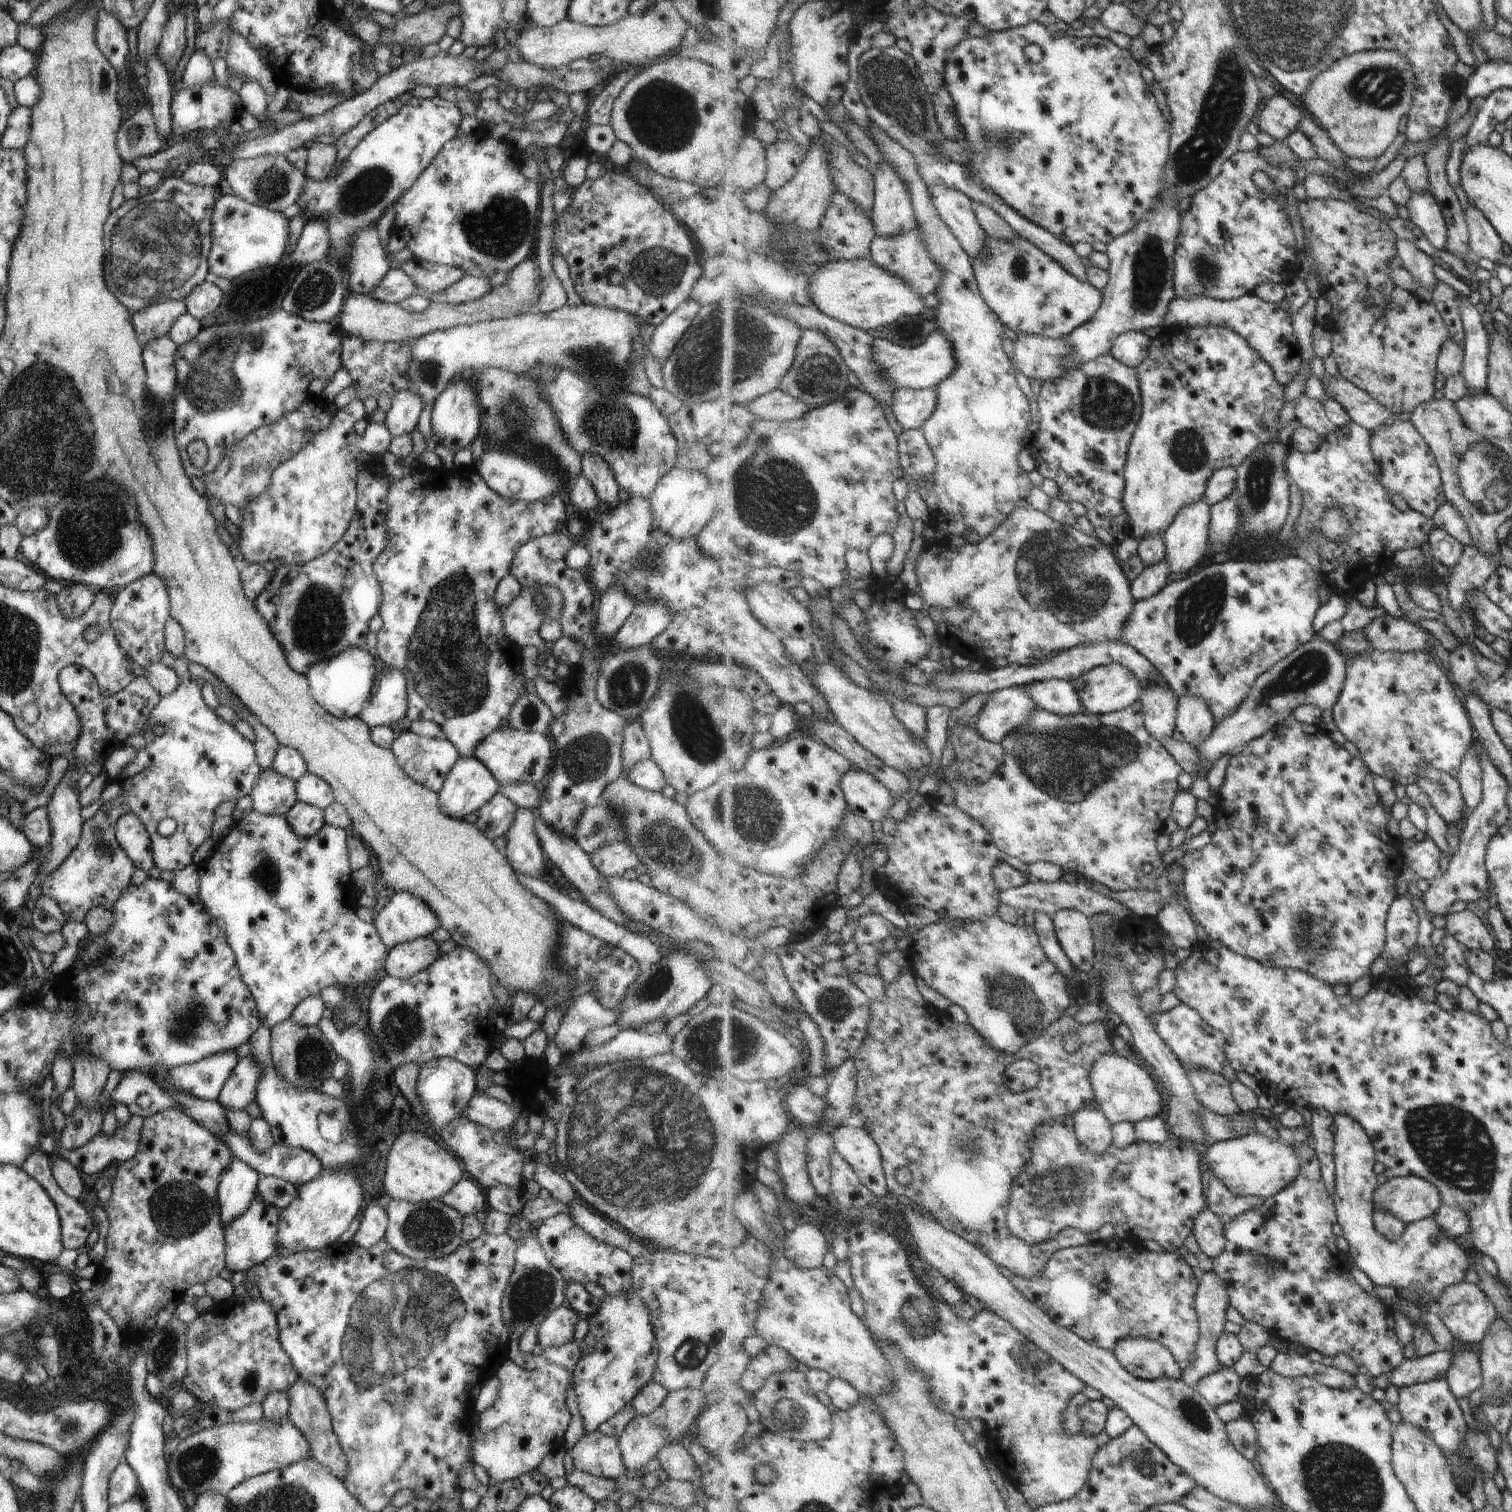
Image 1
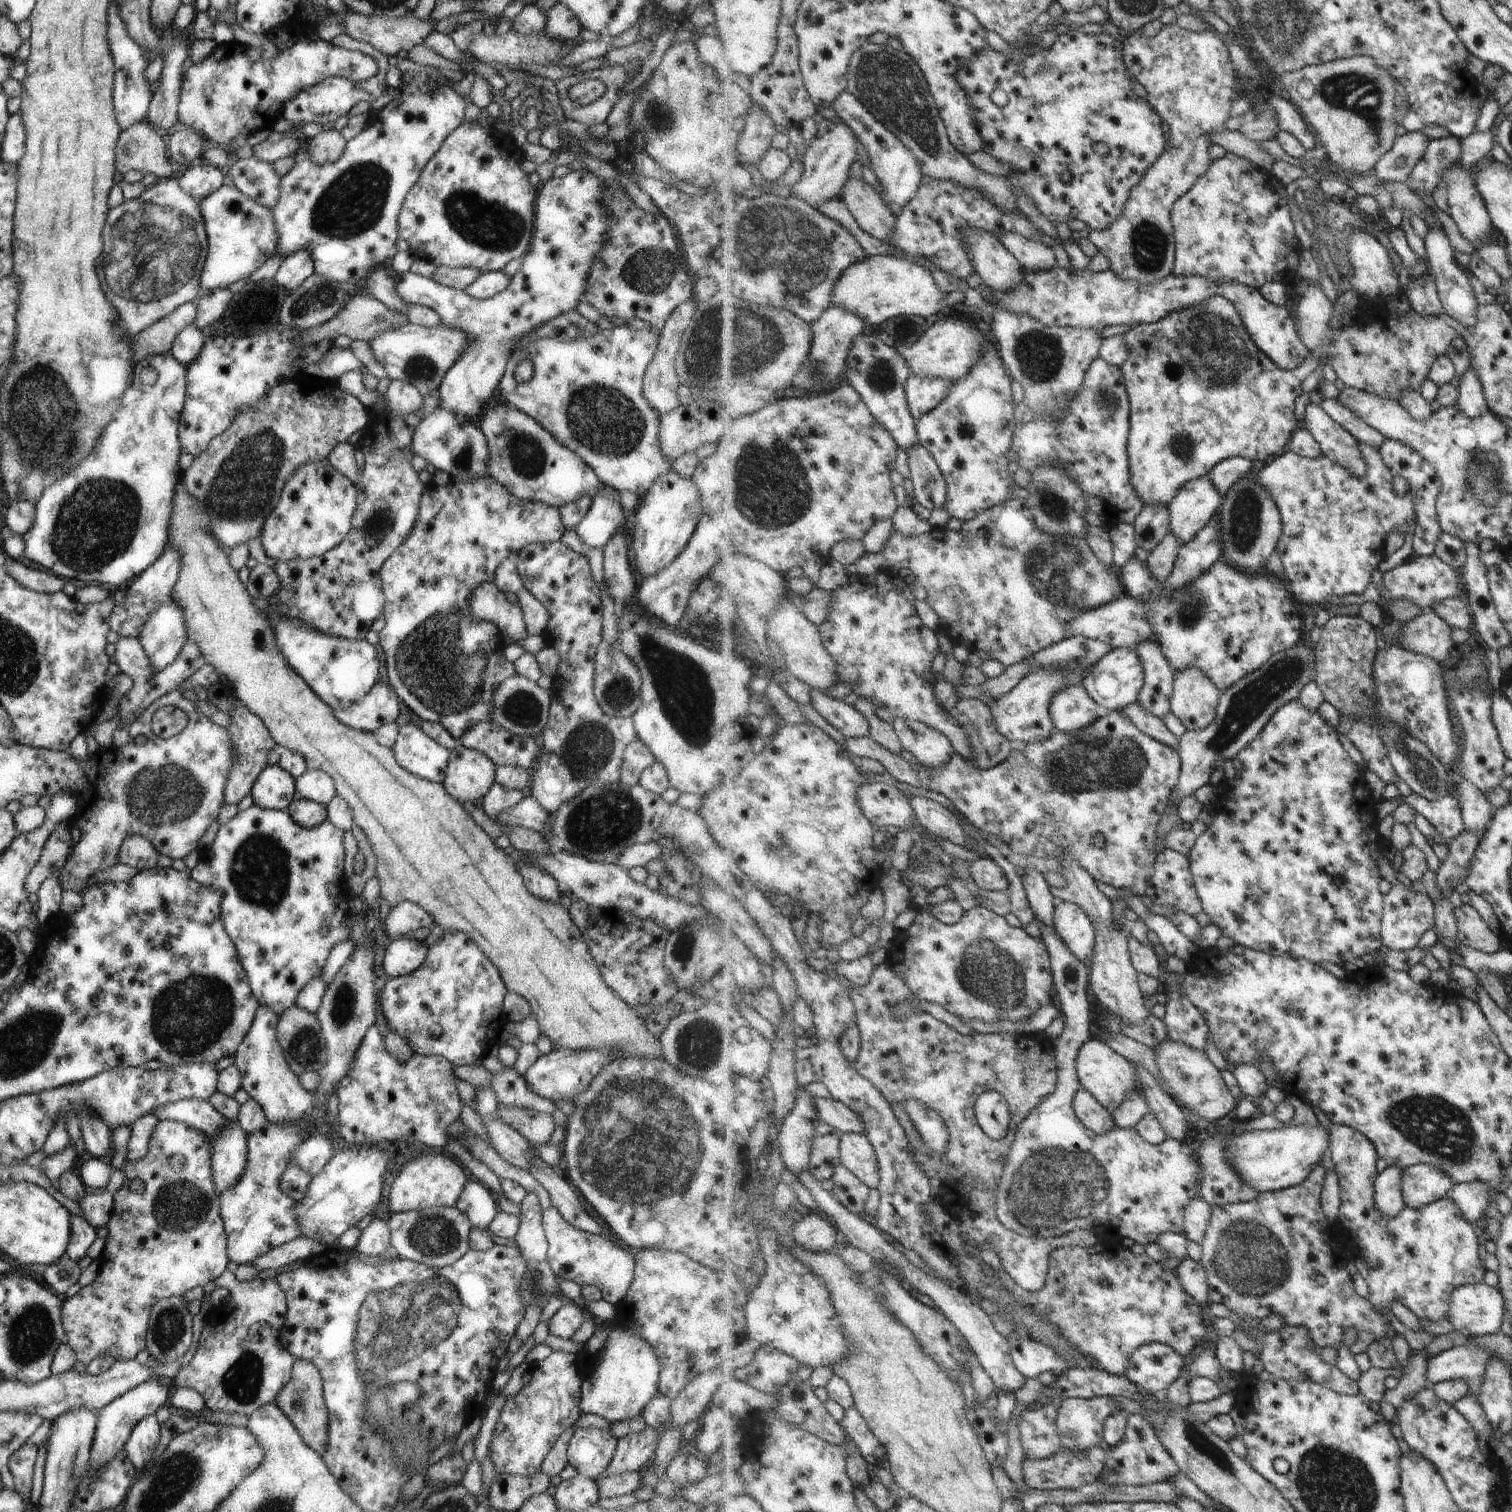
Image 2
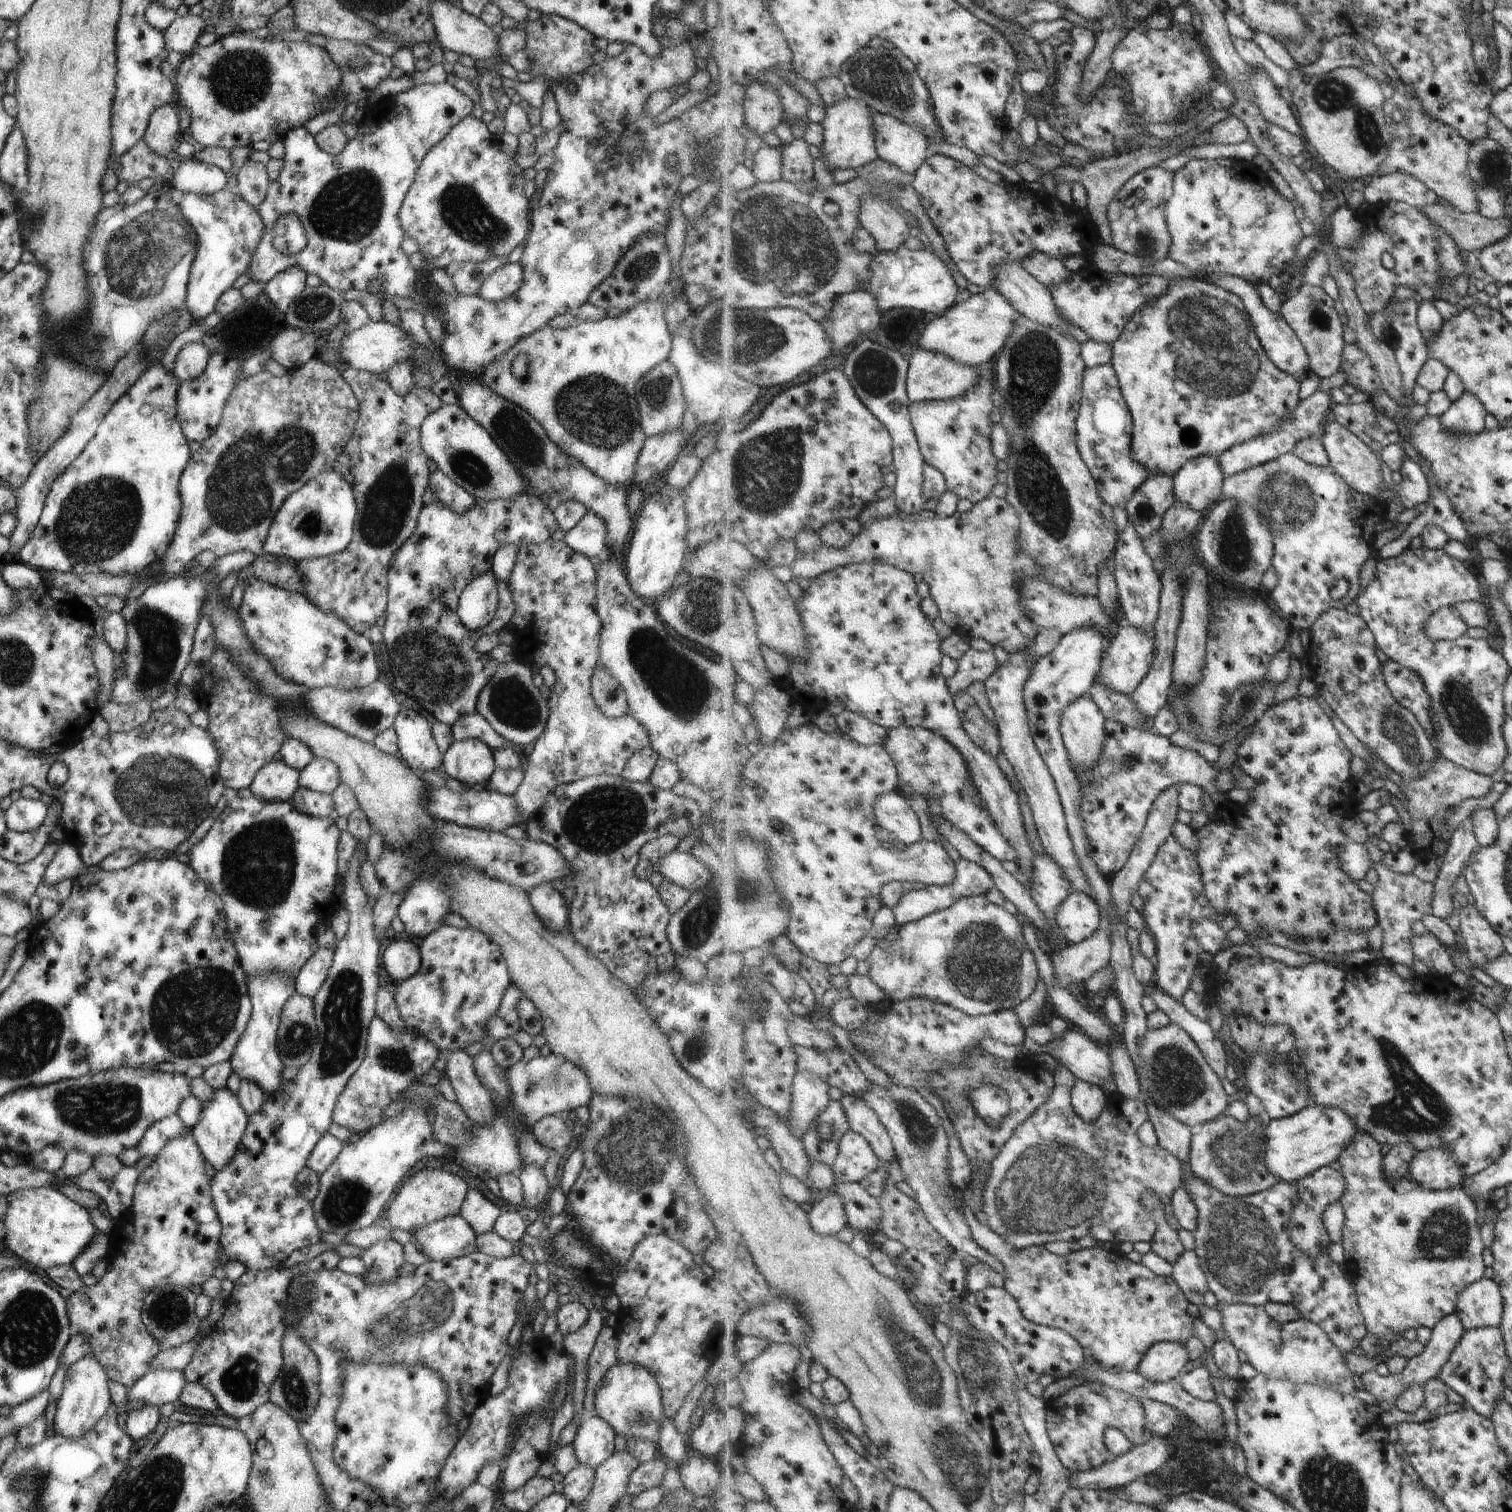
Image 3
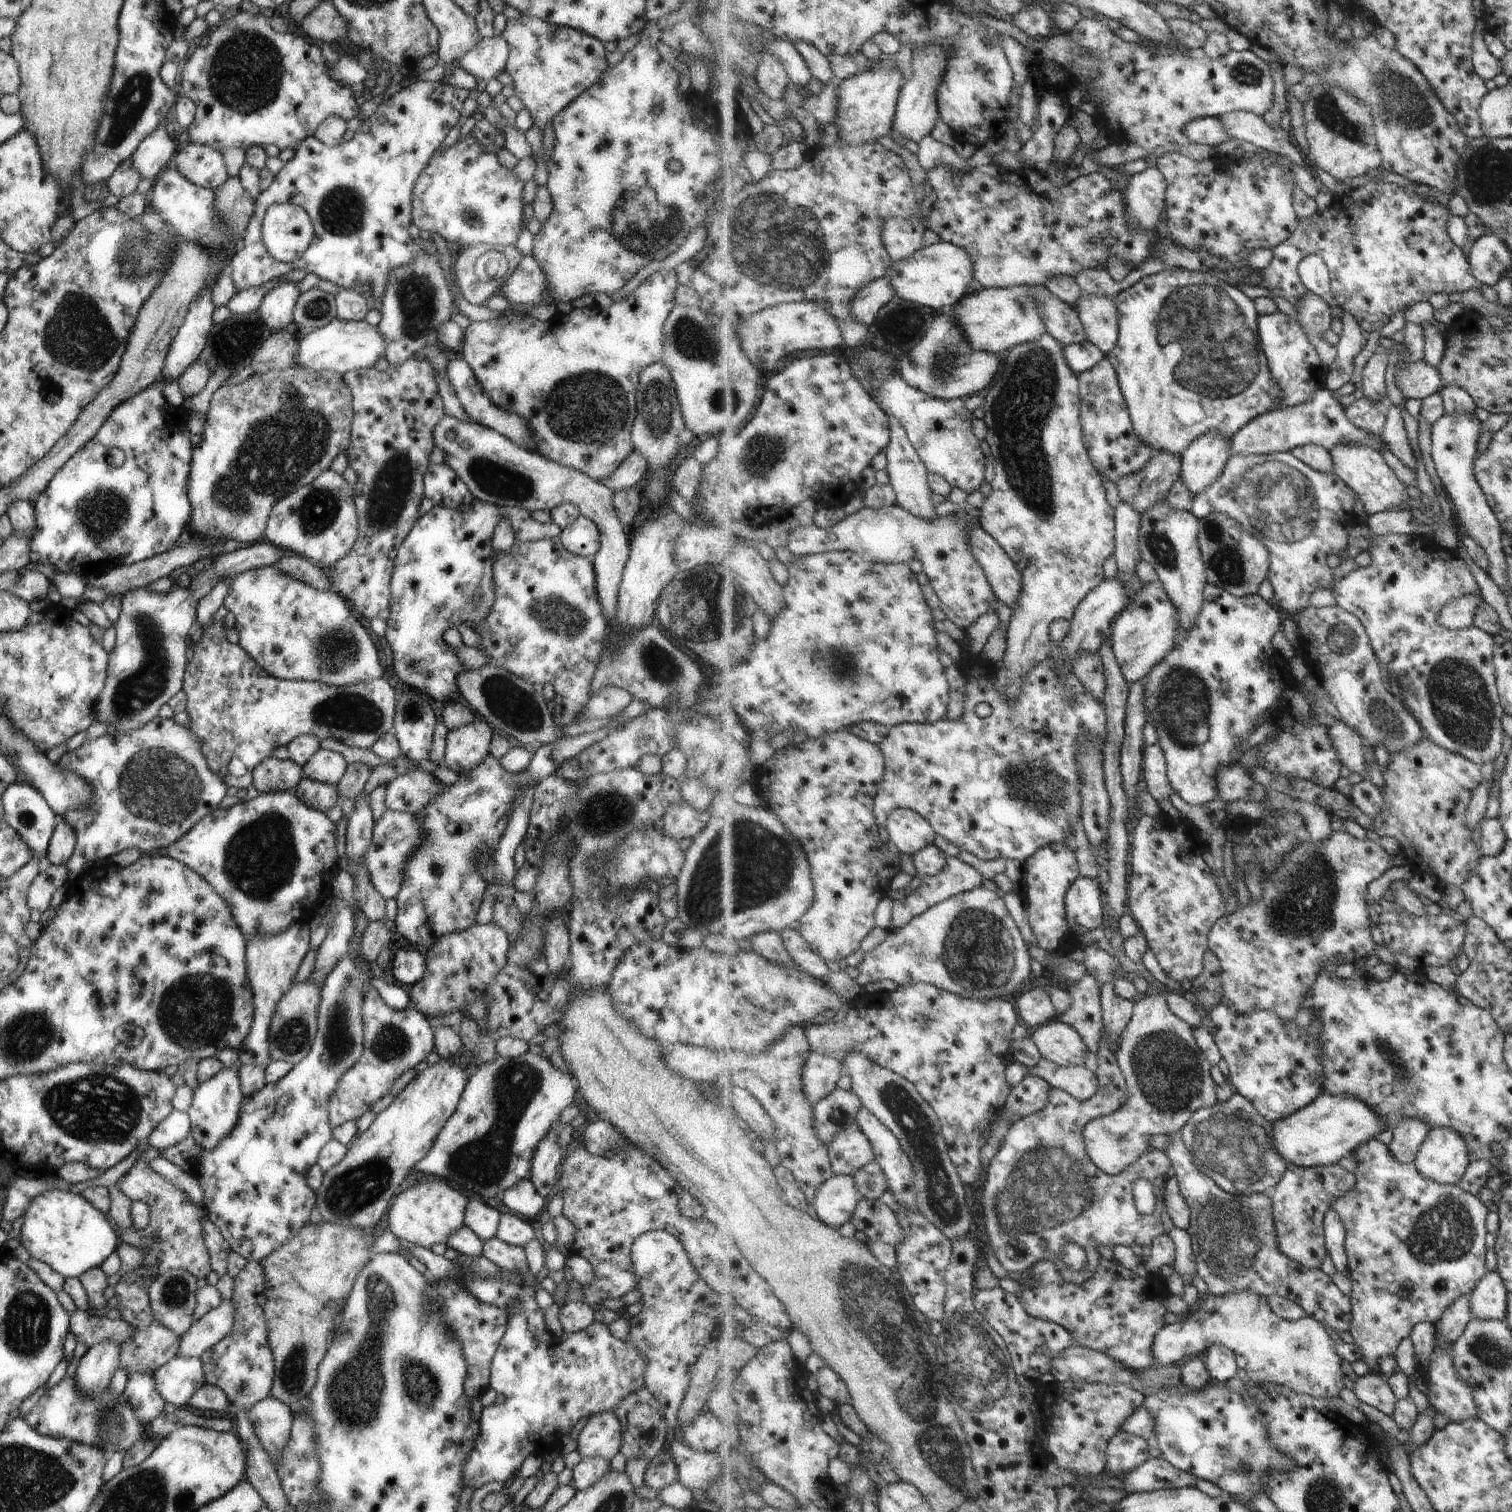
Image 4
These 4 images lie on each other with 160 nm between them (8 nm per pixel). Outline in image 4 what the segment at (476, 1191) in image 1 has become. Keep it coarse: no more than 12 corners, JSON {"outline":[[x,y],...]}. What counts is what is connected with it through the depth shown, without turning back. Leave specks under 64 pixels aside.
{"outline":[[468,1200],[462,1224],[482,1241],[496,1236],[500,1213]]}

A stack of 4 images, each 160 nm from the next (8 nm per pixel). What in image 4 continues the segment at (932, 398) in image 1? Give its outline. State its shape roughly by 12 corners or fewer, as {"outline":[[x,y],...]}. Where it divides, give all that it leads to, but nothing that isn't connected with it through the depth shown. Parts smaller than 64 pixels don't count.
{"outline":[[941,313],[900,360],[913,388],[948,401],[990,389],[999,355]]}

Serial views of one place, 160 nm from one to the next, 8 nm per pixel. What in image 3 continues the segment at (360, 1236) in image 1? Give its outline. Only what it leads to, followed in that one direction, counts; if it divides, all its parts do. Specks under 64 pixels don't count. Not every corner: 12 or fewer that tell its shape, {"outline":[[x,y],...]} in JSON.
{"outline":[[373,1242],[358,1258],[367,1284],[395,1280],[402,1246]]}

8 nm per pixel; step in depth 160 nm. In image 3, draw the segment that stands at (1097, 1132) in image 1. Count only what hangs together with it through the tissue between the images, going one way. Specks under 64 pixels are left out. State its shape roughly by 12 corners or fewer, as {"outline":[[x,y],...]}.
{"outline":[[1080,1079],[1072,1091],[1073,1107],[1083,1120],[1097,1120],[1109,1094]]}

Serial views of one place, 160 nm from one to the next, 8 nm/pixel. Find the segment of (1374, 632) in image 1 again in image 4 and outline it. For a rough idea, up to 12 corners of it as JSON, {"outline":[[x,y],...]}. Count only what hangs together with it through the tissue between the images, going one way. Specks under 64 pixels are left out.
{"outline":[[1482,600],[1449,601],[1439,621],[1452,631],[1471,629]]}

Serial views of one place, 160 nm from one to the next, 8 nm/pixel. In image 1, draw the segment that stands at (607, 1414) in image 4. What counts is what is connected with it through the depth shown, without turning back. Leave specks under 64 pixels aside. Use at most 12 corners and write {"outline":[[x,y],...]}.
{"outline":[[585,1433],[566,1452],[578,1471],[614,1481],[626,1470],[616,1437]]}

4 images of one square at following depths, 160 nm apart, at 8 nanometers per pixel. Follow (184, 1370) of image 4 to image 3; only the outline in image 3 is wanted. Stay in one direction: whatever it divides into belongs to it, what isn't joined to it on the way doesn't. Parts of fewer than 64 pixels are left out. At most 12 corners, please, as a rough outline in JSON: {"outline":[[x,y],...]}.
{"outline":[[151,1369],[127,1390],[125,1412],[178,1400],[182,1369]]}

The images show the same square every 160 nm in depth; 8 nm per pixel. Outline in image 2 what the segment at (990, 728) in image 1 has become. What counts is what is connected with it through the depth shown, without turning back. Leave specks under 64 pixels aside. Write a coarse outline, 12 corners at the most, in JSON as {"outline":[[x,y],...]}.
{"outline":[[1087,670],[1030,672],[992,704],[996,729],[1013,743],[1057,730],[1052,696]]}

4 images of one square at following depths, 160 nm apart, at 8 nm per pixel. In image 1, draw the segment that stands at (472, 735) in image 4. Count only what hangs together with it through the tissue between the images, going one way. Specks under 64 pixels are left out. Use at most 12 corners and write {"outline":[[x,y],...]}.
{"outline":[[458,756],[437,793],[462,819],[499,787],[479,760]]}

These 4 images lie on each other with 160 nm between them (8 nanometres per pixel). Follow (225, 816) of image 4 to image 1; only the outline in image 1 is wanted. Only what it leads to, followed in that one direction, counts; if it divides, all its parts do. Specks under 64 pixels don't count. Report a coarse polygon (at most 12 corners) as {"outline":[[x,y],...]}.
{"outline":[[251,810],[197,868],[261,1025],[387,976],[349,830]]}

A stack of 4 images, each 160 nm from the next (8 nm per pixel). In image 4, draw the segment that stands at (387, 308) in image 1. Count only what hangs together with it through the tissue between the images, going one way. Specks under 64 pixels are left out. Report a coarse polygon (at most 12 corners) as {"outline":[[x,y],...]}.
{"outline":[[271,333],[251,358],[252,375],[294,364],[297,336]]}

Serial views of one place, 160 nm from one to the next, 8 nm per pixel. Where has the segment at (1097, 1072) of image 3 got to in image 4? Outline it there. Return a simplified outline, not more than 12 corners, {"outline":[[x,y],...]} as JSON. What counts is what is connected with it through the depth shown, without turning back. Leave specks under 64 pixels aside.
{"outline":[[1067,1023],[1029,1033],[1043,1058],[1082,1066],[1087,1045]]}

